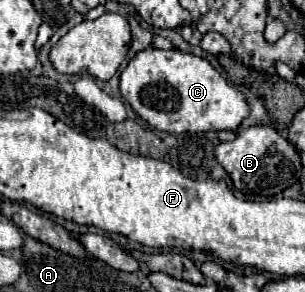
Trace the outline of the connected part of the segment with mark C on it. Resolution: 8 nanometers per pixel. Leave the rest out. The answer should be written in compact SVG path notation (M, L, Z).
M143 49L119 75L119 91L131 109L157 131L205 133L233 131L249 115L247 101L203 57L179 49Z

